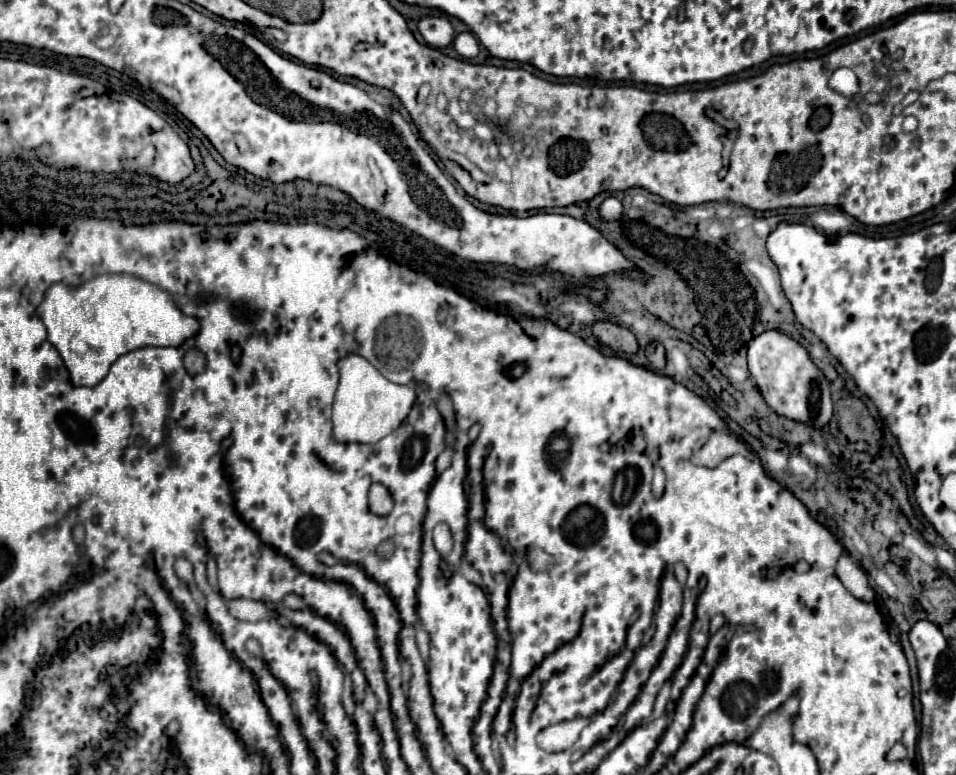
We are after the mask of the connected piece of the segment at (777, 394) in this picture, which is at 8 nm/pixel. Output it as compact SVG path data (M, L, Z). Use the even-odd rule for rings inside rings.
M765 331L751 341L747 353L749 373L755 379L765 403L777 413L793 421L811 423L813 429L823 429L833 417L833 403L825 375L809 359L805 347L779 331Z

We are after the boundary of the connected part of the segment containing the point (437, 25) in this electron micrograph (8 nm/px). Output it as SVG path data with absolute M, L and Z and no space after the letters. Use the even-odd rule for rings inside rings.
M437 15L423 17L419 21L419 31L423 39L427 39L427 43L433 43L433 45L449 45L455 37L451 23L445 17L437 17Z

